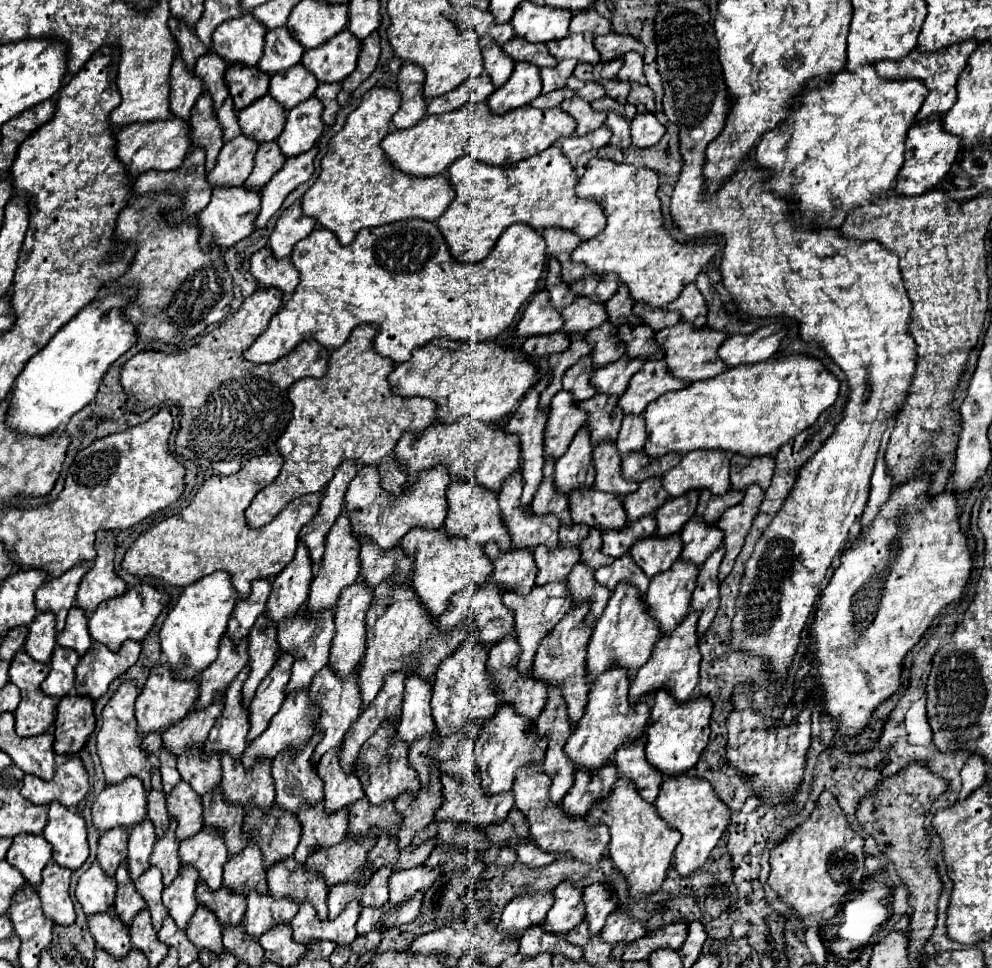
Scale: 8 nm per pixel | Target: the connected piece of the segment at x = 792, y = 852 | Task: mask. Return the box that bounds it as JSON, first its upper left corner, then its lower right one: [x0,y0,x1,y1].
[768,792,864,926]

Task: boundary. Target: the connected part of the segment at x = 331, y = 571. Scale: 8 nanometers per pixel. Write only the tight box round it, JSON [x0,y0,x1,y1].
[306,510,360,612]

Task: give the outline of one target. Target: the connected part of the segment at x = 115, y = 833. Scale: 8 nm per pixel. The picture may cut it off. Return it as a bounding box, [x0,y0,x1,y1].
[98,828,128,876]

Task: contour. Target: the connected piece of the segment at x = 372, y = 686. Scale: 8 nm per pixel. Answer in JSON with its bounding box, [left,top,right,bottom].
[358,578,470,708]

